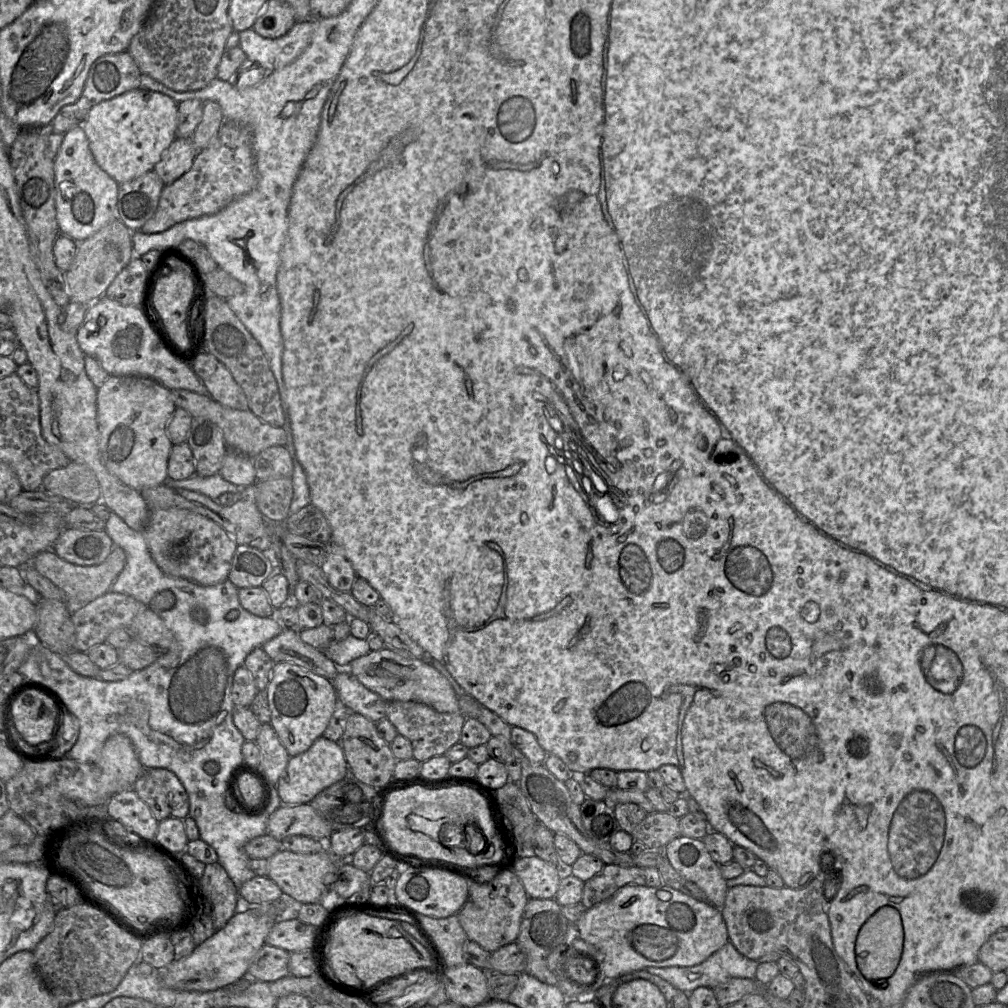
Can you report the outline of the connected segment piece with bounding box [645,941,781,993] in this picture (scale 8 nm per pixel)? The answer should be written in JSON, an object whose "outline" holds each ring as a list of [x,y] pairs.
{"outline":[[[727,942],[723,947],[713,953],[702,963],[691,967],[648,967],[645,970],[653,975],[659,976],[669,982],[675,988],[690,993],[699,987],[714,989],[719,984],[725,983],[732,978],[754,979],[757,966],[765,962],[777,962],[781,956],[770,953],[752,960],[743,956],[731,942]]]}

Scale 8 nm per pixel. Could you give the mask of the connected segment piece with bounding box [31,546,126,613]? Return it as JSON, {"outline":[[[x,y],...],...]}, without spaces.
{"outline":[[[114,546],[110,555],[101,564],[81,566],[62,559],[53,549],[47,549],[38,553],[32,559],[31,564],[41,575],[65,592],[66,606],[73,613],[73,611],[111,591],[114,581],[126,565],[126,554],[121,547]]]}

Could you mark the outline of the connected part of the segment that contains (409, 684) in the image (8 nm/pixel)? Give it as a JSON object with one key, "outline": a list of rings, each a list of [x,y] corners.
{"outline":[[[383,648],[370,651],[353,660],[344,669],[387,702],[415,701],[426,704],[441,713],[460,713],[458,696],[448,679],[423,660],[404,657],[388,648]]]}

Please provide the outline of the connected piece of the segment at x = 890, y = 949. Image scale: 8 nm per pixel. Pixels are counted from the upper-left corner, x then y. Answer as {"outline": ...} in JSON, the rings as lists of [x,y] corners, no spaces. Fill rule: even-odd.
{"outline":[[[892,906],[878,909],[861,927],[855,944],[855,958],[860,972],[873,984],[887,982],[901,959],[903,924],[899,911]]]}

